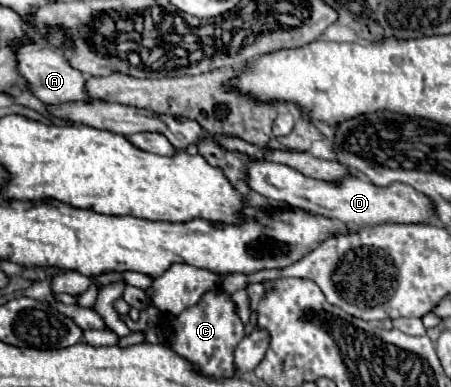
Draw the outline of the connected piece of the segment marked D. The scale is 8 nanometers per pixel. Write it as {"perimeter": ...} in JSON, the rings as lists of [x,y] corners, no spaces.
{"perimeter":[[[250,161],[244,173],[244,181],[252,191],[268,199],[282,201],[282,203],[288,203],[290,207],[298,207],[316,215],[334,217],[354,227],[376,225],[382,221],[428,223],[430,217],[434,215],[430,199],[404,183],[394,183],[390,187],[376,187],[370,181],[346,177],[342,183],[334,185],[334,183],[310,179],[288,165],[278,165],[270,161]]]}

